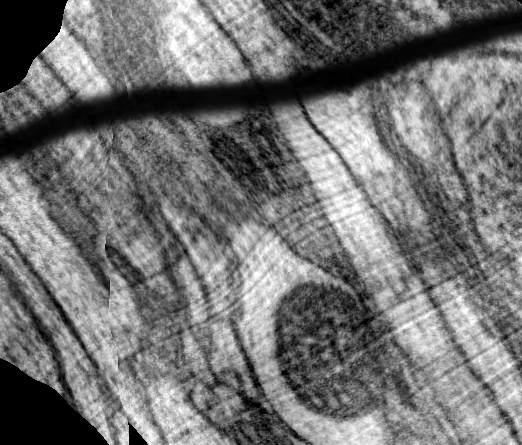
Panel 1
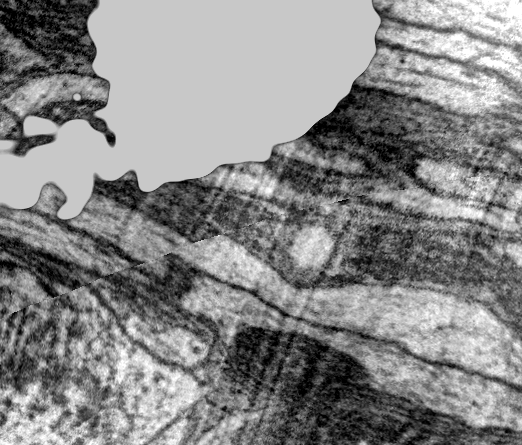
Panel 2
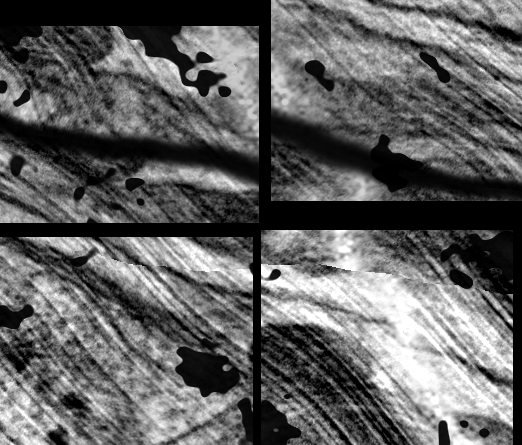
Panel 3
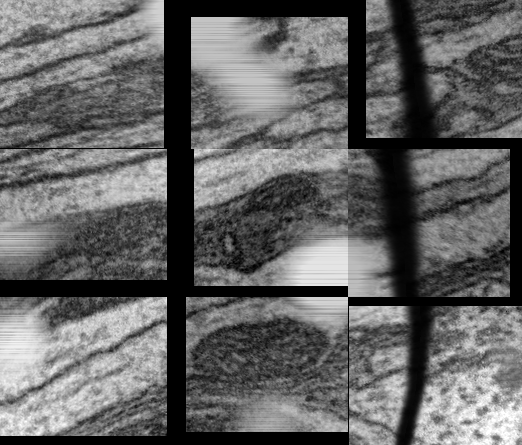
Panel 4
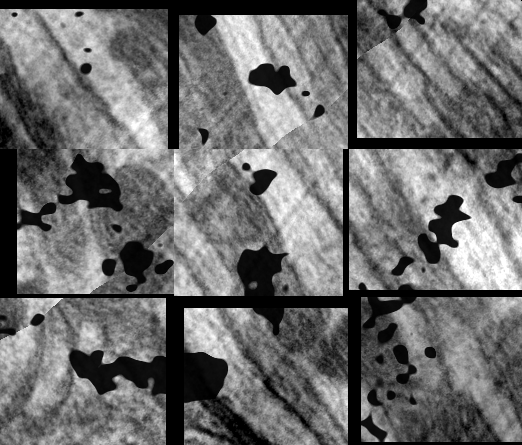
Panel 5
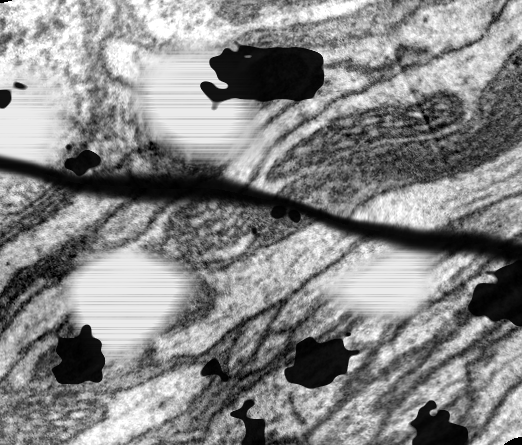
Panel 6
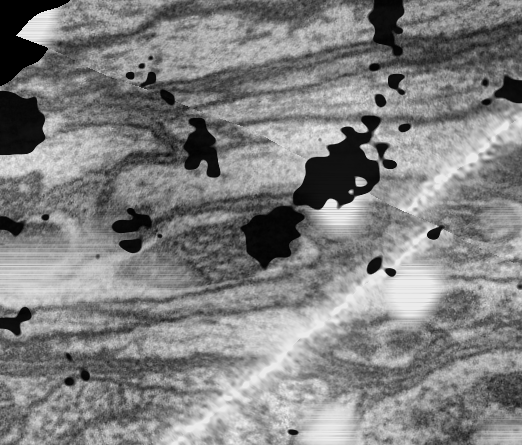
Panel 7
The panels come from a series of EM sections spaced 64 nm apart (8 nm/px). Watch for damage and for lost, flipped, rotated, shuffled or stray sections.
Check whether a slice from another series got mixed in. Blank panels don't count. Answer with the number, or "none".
none

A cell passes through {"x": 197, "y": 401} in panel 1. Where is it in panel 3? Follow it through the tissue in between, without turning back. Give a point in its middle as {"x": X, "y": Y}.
{"x": 158, "y": 112}

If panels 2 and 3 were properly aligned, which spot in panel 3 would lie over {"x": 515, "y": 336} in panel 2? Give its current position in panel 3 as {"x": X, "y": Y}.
{"x": 490, "y": 320}

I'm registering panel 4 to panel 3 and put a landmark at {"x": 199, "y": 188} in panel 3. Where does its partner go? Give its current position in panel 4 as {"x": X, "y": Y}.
{"x": 346, "y": 169}

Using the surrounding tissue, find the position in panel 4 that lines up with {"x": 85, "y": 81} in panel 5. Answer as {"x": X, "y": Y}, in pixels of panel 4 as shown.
{"x": 68, "y": 370}

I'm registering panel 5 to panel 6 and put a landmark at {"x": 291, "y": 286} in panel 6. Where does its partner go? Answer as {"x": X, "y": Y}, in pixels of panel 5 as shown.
{"x": 323, "y": 216}

